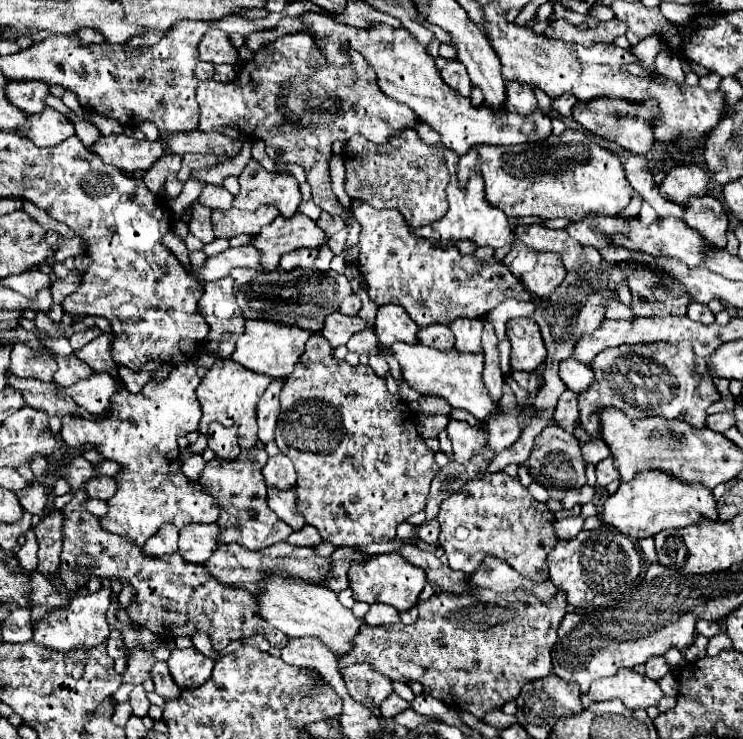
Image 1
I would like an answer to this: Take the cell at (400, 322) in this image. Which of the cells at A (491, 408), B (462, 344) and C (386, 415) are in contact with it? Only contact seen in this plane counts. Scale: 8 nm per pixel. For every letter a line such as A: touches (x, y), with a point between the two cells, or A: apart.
A: touches (404, 342)
B: apart
C: apart

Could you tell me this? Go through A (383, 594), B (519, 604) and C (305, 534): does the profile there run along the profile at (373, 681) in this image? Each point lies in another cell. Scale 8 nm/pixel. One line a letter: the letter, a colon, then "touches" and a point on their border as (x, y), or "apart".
A: apart
B: touches (371, 668)
C: apart

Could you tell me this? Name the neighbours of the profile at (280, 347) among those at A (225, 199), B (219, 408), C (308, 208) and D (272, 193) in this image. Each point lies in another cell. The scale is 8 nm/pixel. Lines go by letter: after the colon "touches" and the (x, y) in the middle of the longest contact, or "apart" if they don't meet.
A: apart
B: touches (249, 370)
C: apart
D: apart

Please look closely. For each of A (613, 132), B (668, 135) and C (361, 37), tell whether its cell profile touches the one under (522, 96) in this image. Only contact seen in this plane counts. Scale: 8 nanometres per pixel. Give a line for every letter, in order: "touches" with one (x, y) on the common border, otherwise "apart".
A: apart
B: touches (520, 82)
C: touches (520, 114)

